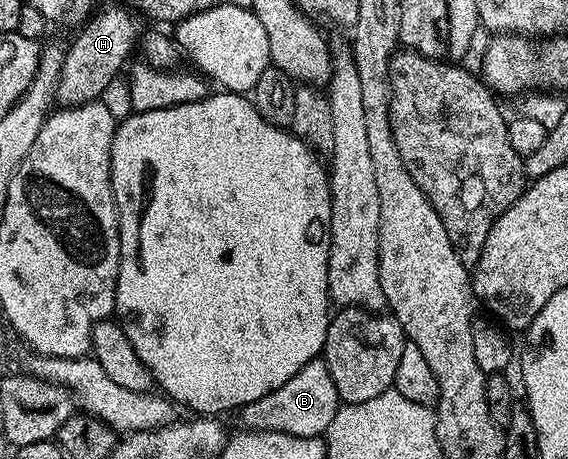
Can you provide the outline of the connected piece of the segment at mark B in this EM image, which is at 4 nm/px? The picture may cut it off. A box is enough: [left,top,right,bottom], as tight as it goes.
[239,359,343,437]

